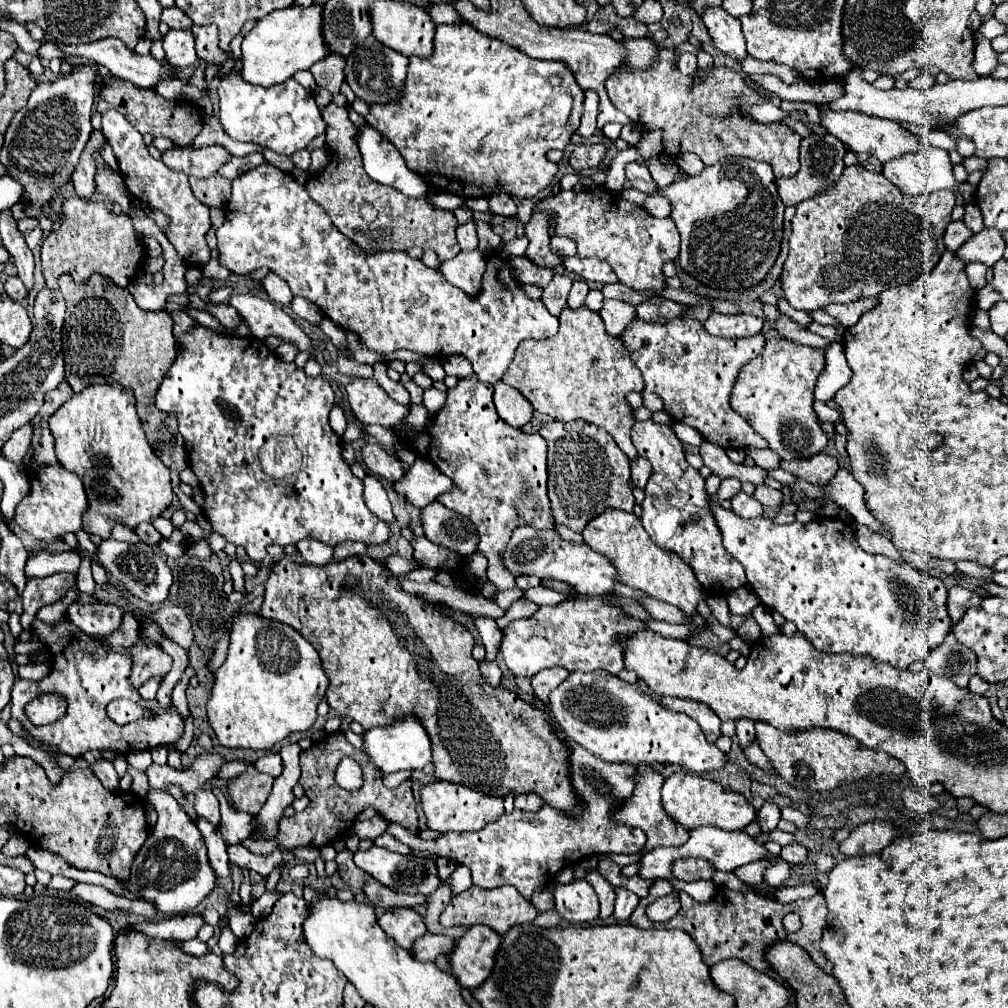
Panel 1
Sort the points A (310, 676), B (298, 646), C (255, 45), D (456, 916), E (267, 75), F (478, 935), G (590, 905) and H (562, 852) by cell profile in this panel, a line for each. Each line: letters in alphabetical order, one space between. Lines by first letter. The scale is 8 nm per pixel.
A B
C E
D
F
G
H

